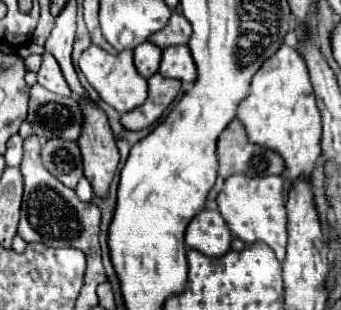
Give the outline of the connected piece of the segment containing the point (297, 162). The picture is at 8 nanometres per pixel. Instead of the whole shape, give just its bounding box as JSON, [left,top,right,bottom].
[237,45,321,189]

